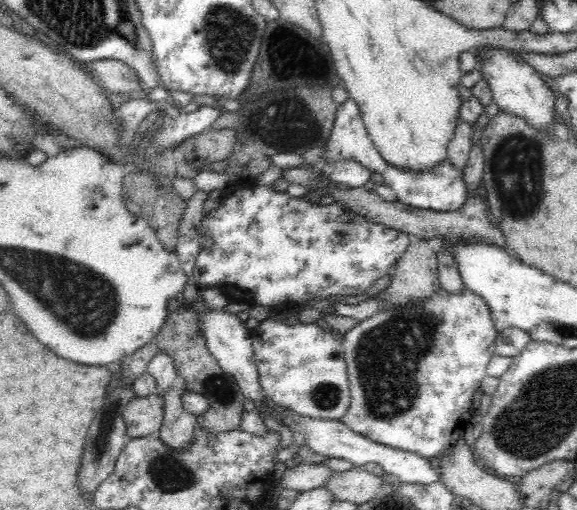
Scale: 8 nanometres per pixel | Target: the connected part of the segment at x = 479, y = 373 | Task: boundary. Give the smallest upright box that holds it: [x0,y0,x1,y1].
[342,288,496,461]

